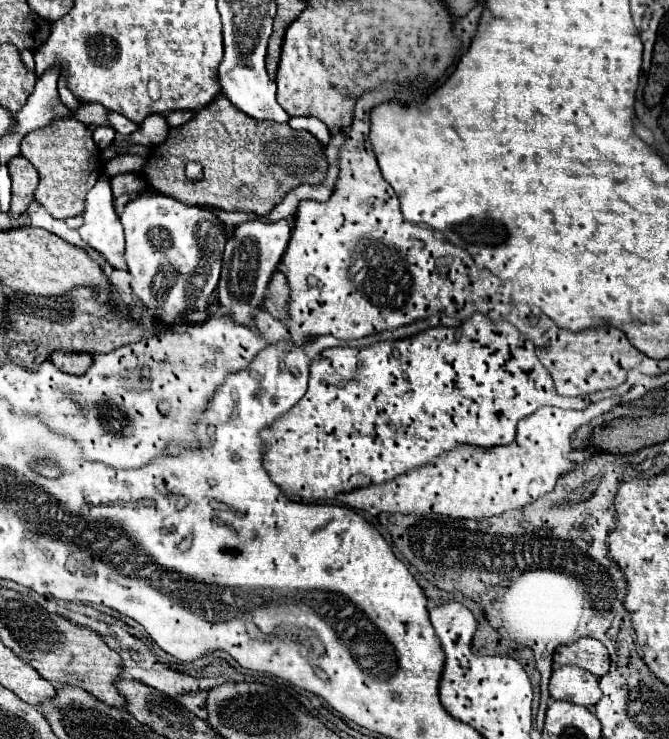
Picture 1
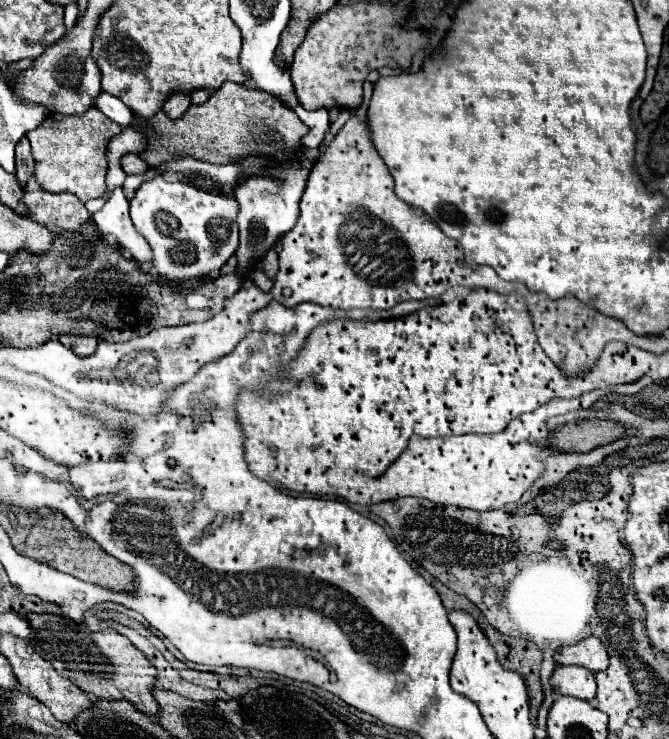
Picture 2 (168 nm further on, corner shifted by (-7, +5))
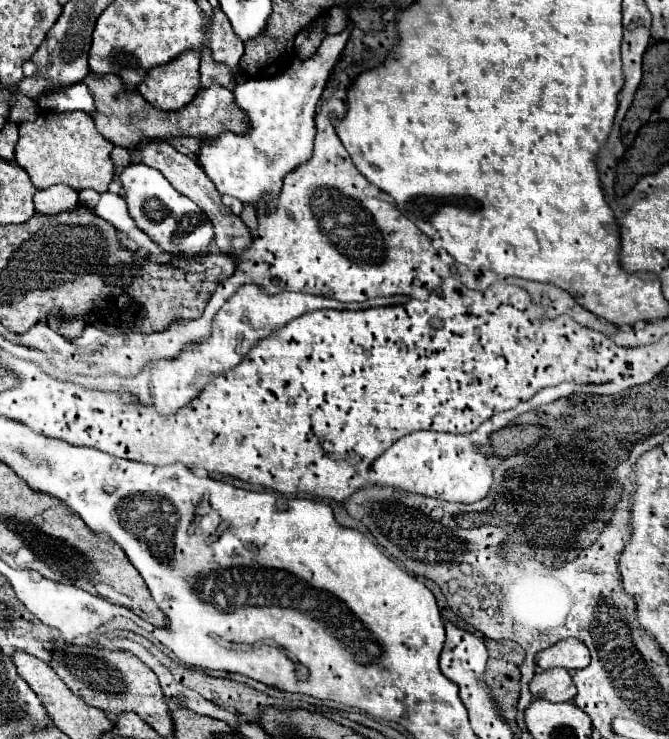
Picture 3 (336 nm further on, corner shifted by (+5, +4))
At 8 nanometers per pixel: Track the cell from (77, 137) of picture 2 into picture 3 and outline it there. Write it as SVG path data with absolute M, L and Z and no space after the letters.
M42 111L36 121L20 123L18 131L16 163L30 175L36 189L48 189L64 183L76 191L86 187L98 193L108 191L108 183L114 179L114 165L110 161L114 145L96 131L96 123L88 113Z

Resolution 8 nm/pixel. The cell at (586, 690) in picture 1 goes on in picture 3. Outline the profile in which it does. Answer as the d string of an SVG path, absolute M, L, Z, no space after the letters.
M566 669L536 671L534 679L530 681L530 691L534 697L548 701L572 701L576 697L576 685Z

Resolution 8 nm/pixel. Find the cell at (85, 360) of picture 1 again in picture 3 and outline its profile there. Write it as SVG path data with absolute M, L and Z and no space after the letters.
M50 317L48 319L48 327L52 331L60 333L62 337L66 337L68 341L74 341L84 331L84 319L58 319L58 317Z

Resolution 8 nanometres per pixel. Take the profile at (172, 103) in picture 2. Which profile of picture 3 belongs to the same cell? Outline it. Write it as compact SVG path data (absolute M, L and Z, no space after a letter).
M188 51L174 61L148 71L148 77L140 83L138 93L158 109L182 109L200 89L198 65L200 55Z

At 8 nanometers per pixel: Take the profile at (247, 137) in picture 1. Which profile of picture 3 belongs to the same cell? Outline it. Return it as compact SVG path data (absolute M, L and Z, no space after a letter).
M88 75L84 83L90 87L96 111L92 113L92 119L96 121L96 129L114 145L124 149L136 149L146 139L168 139L168 137L198 137L198 139L216 139L224 131L232 133L244 133L250 129L248 115L236 107L234 93L222 85L212 85L208 89L200 89L198 95L182 109L178 111L162 111L152 107L138 91L124 91L124 85L116 75L96 77Z

